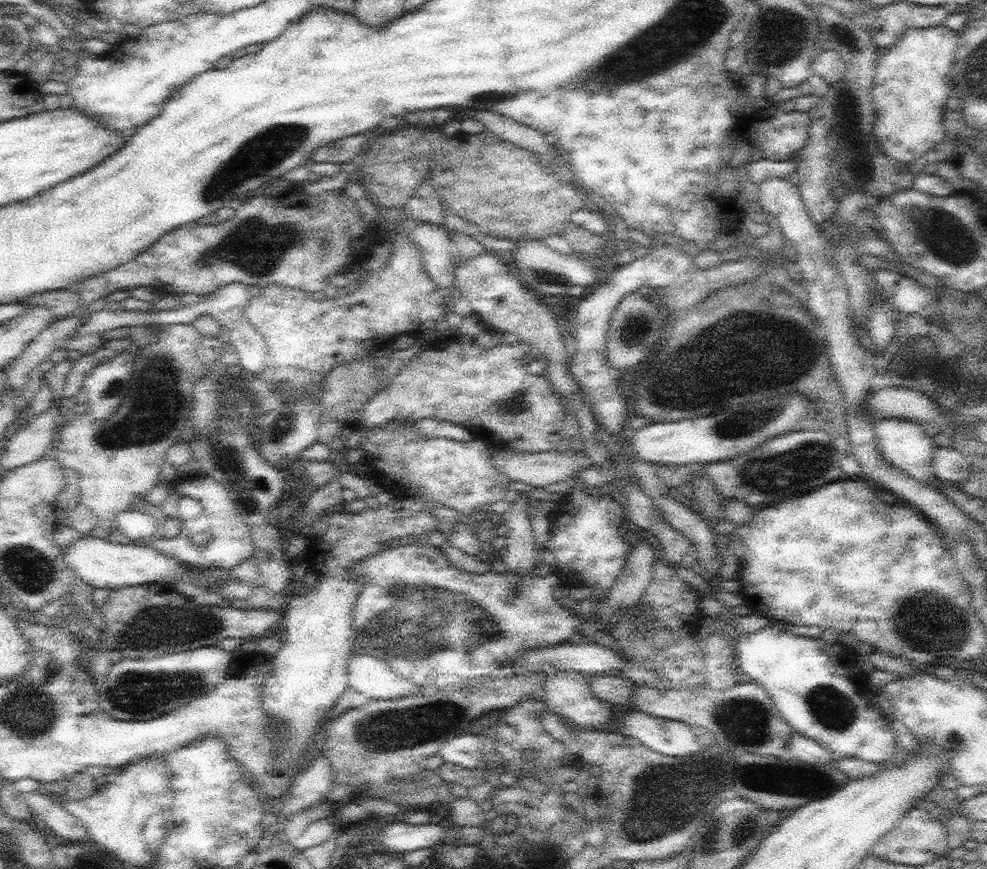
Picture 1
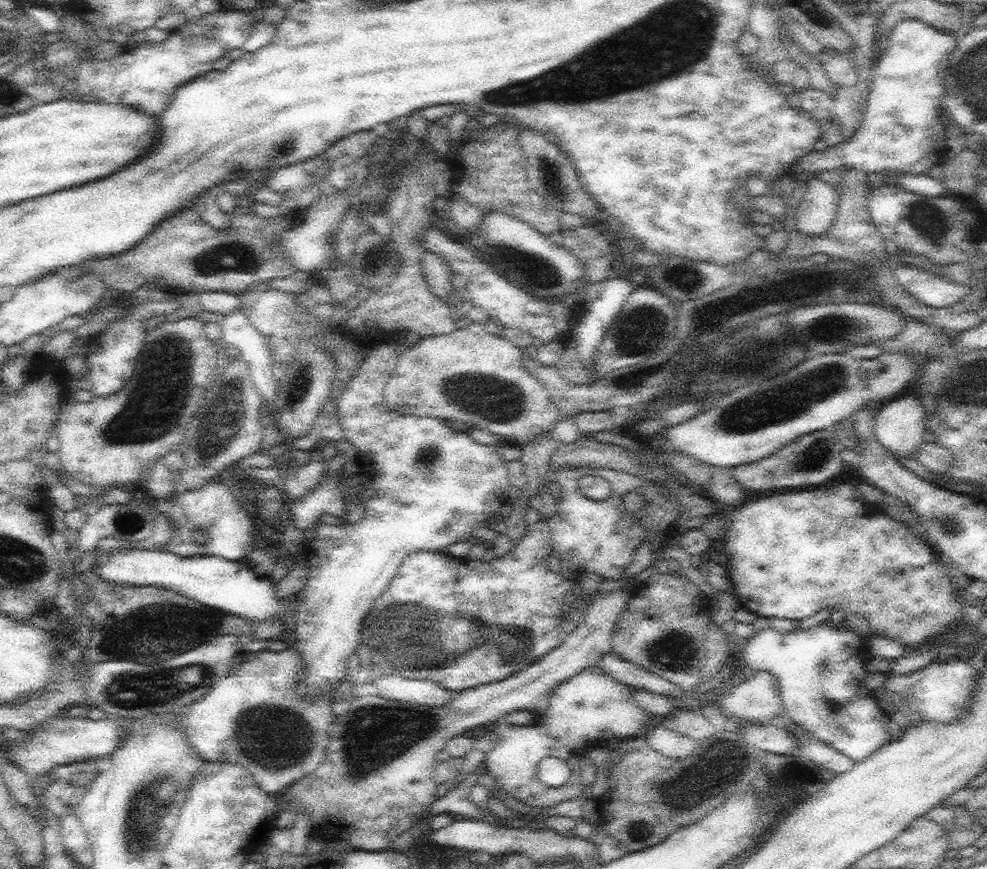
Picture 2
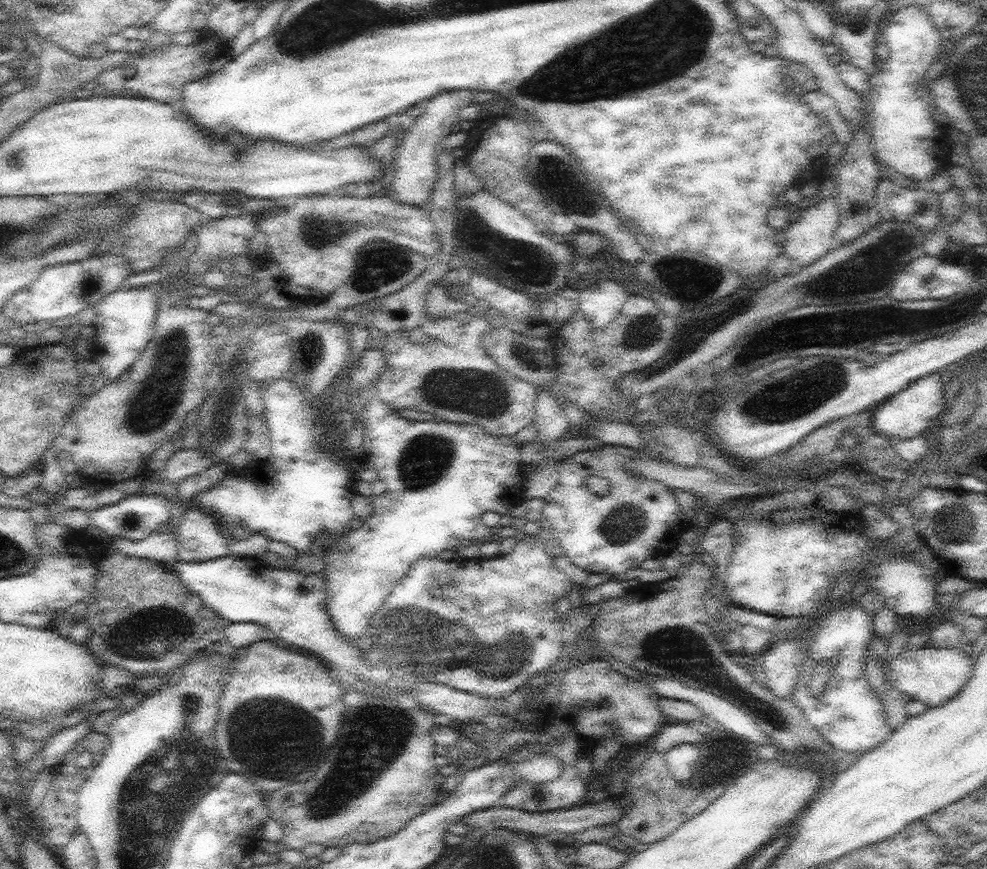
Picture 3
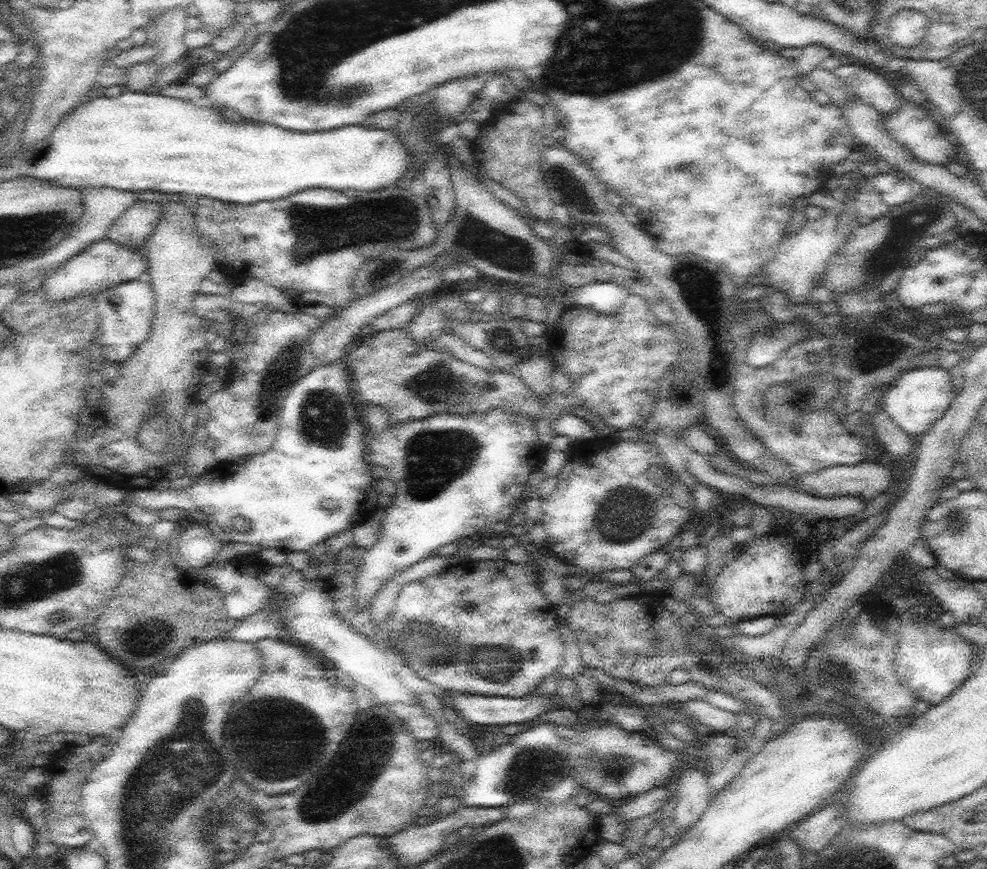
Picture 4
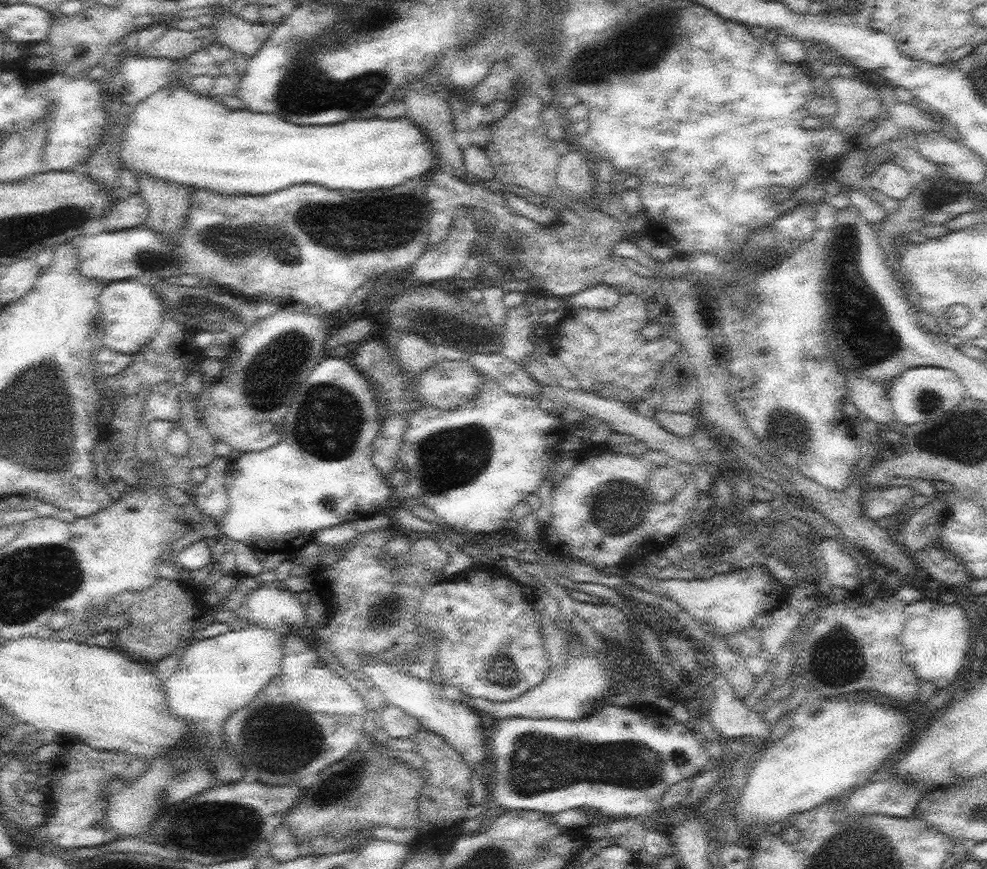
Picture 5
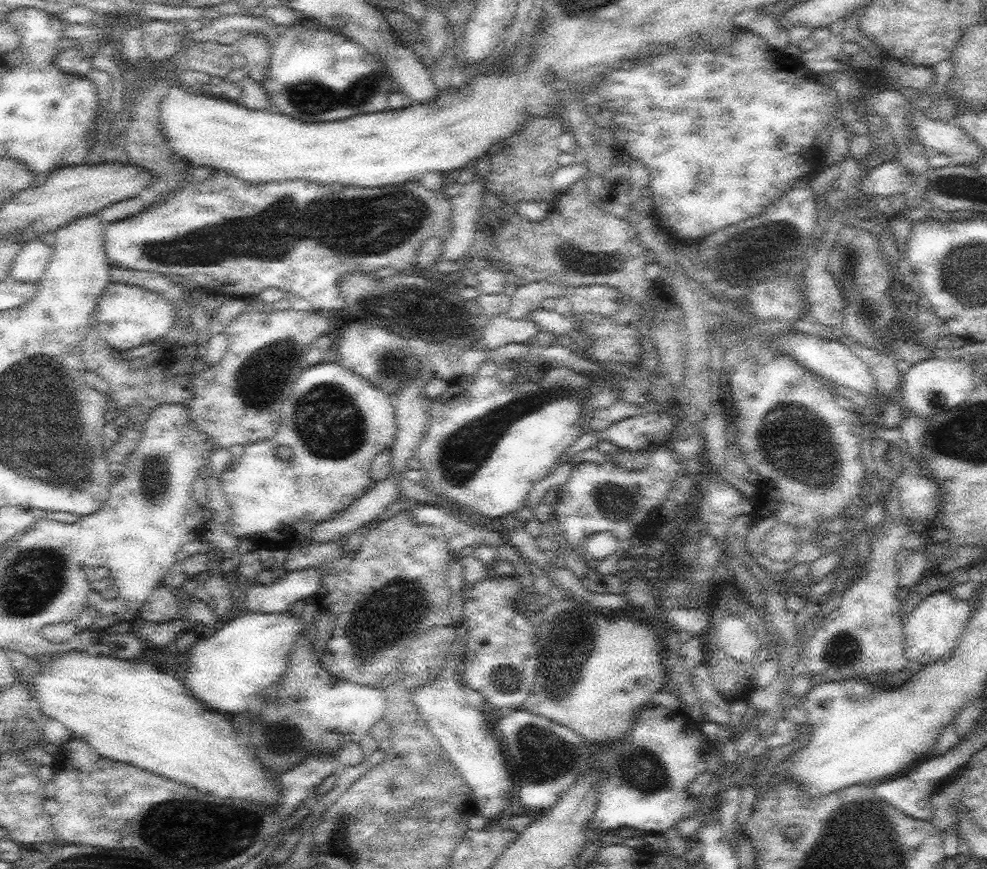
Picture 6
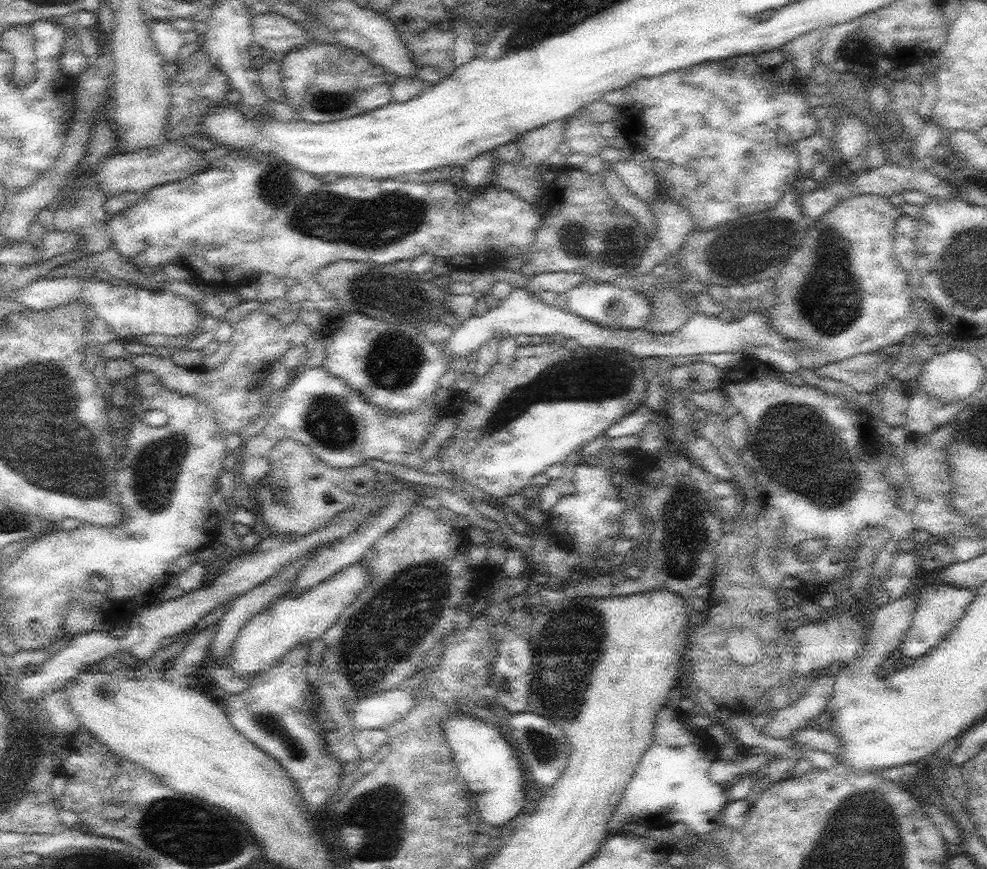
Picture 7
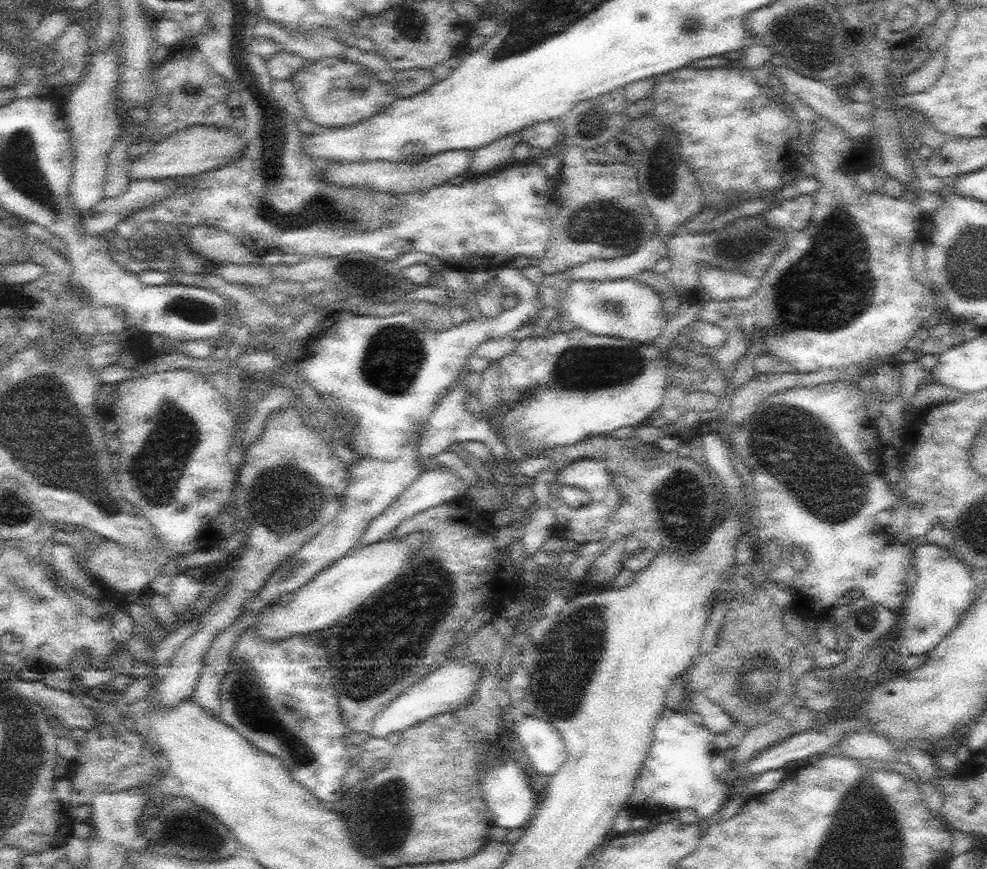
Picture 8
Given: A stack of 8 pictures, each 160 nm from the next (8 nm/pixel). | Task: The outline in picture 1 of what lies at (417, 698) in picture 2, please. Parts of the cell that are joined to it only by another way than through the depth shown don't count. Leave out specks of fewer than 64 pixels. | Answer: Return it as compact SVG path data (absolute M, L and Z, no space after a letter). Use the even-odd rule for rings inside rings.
M356 648L348 661L349 686L376 700L389 700L425 692L411 678L400 676L388 661Z

